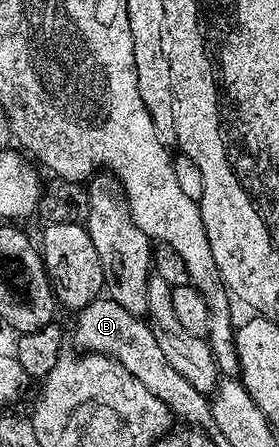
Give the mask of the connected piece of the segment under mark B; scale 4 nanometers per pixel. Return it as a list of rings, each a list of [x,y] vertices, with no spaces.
[[[109,298],[92,301],[88,306],[84,306],[77,316],[74,340],[82,352],[105,352],[106,355],[119,360],[133,376],[144,382],[144,386],[148,386],[152,394],[156,394],[169,406],[179,421],[187,420],[188,423],[194,424],[190,426],[213,425],[214,419],[208,396],[196,390],[196,387],[164,358],[149,323],[142,316],[132,314],[124,306],[120,306],[120,302]]]

